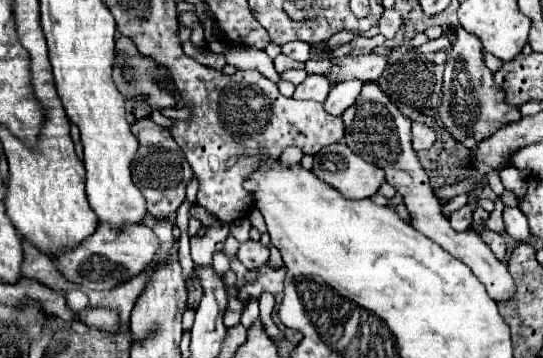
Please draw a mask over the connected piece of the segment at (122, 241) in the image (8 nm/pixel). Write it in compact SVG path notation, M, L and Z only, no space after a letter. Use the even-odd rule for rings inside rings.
M98 224L96 230L98 232L92 234L92 238L84 240L84 244L76 248L76 252L68 252L68 256L60 256L60 260L56 260L60 272L70 282L84 284L90 290L110 290L116 288L118 284L132 280L154 262L160 250L160 240L144 224L138 224L134 228L124 228L124 232L112 232L108 224Z

